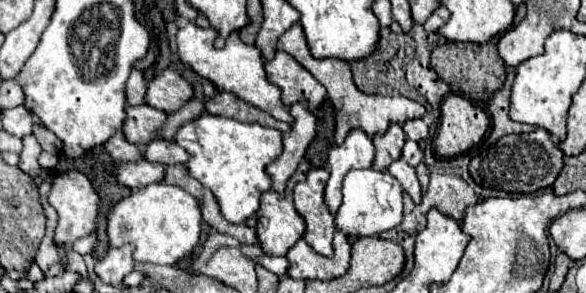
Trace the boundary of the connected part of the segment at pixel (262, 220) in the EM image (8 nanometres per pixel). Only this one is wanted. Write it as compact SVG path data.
M301 161L297 171L287 181L287 187L285 187L283 195L275 193L273 189L269 189L261 195L261 207L257 211L257 229L255 229L255 233L257 233L257 243L261 245L265 255L287 255L289 247L293 247L293 243L297 239L301 239L301 235L305 231L305 221L301 219L301 215L297 215L297 211L293 207L293 187L295 187L295 183L305 179L307 171L309 171L309 161Z

